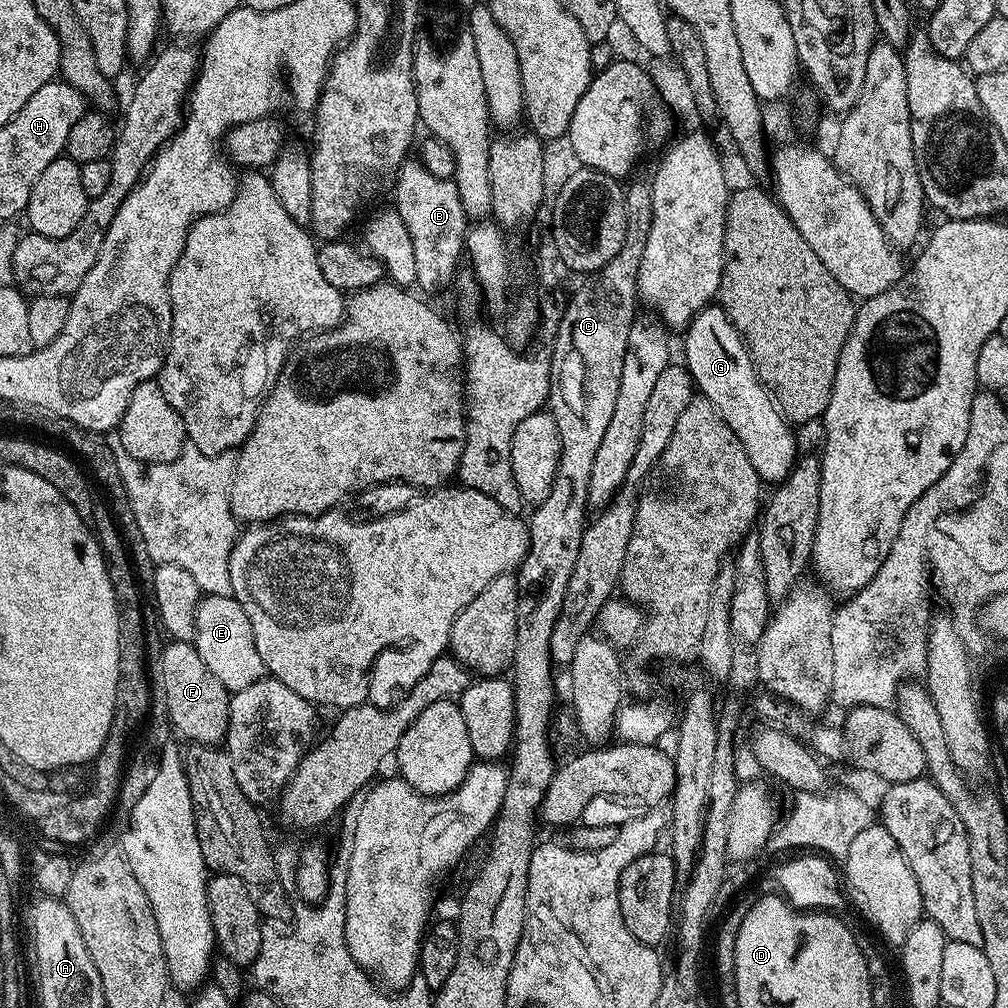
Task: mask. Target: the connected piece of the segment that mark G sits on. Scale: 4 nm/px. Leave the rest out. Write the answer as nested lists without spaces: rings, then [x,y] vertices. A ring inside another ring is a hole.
[[[719,306],[703,308],[692,319],[684,336],[683,363],[692,375],[693,385],[699,395],[705,396],[722,414],[726,426],[734,430],[750,466],[760,475],[761,481],[775,486],[789,476],[798,459],[793,425],[785,420],[767,388],[760,383],[752,355],[740,335],[740,331],[728,321],[724,309]]]

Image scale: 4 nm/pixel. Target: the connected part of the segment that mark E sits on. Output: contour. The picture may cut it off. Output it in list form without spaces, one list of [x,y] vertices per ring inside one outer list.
[[[204,596],[195,608],[194,630],[194,643],[198,654],[202,654],[202,662],[206,662],[206,670],[222,682],[227,692],[246,690],[246,686],[265,679],[266,669],[258,654],[258,646],[254,646],[250,618],[246,618],[246,610],[242,610],[234,597]]]

